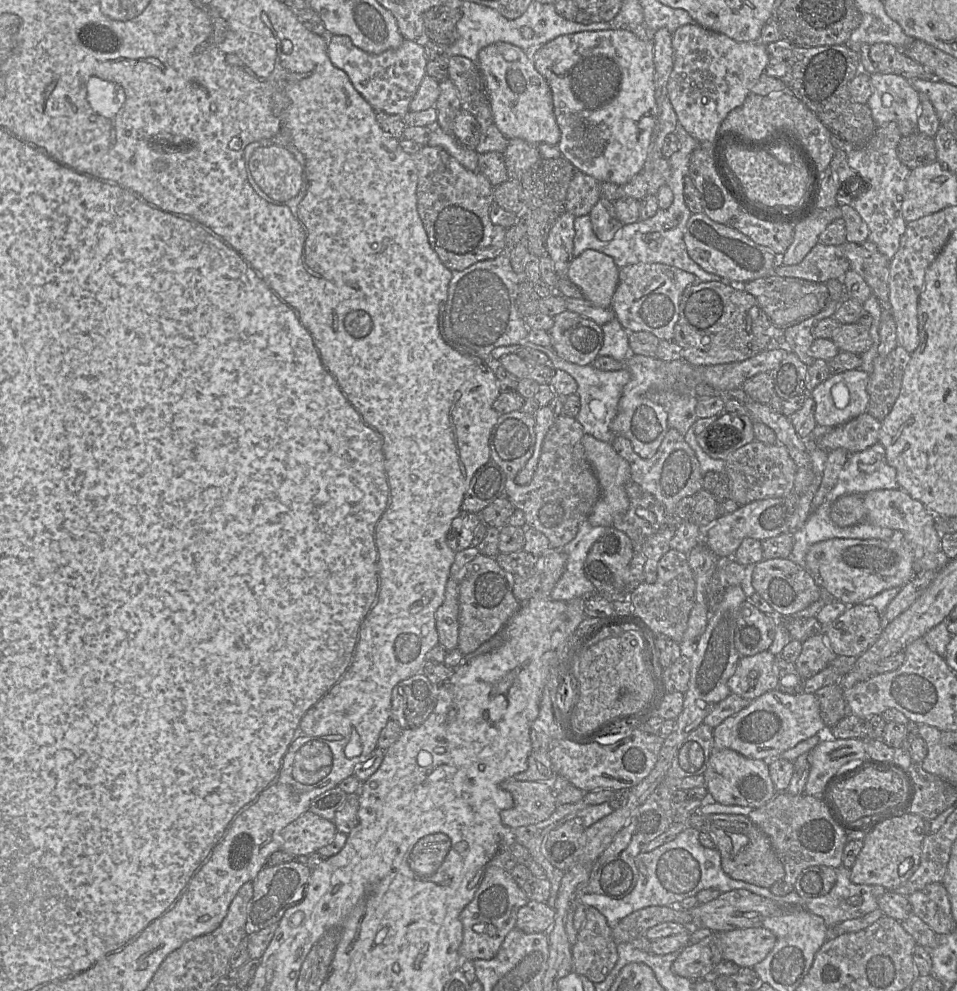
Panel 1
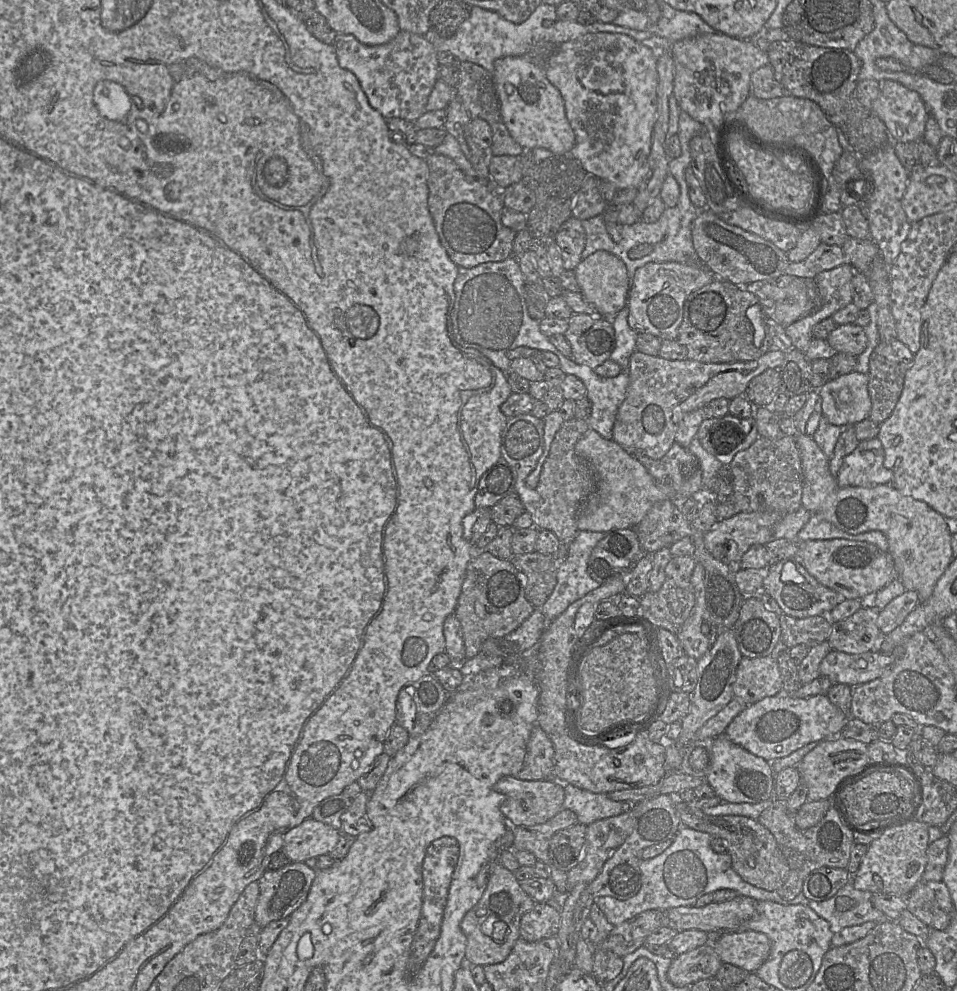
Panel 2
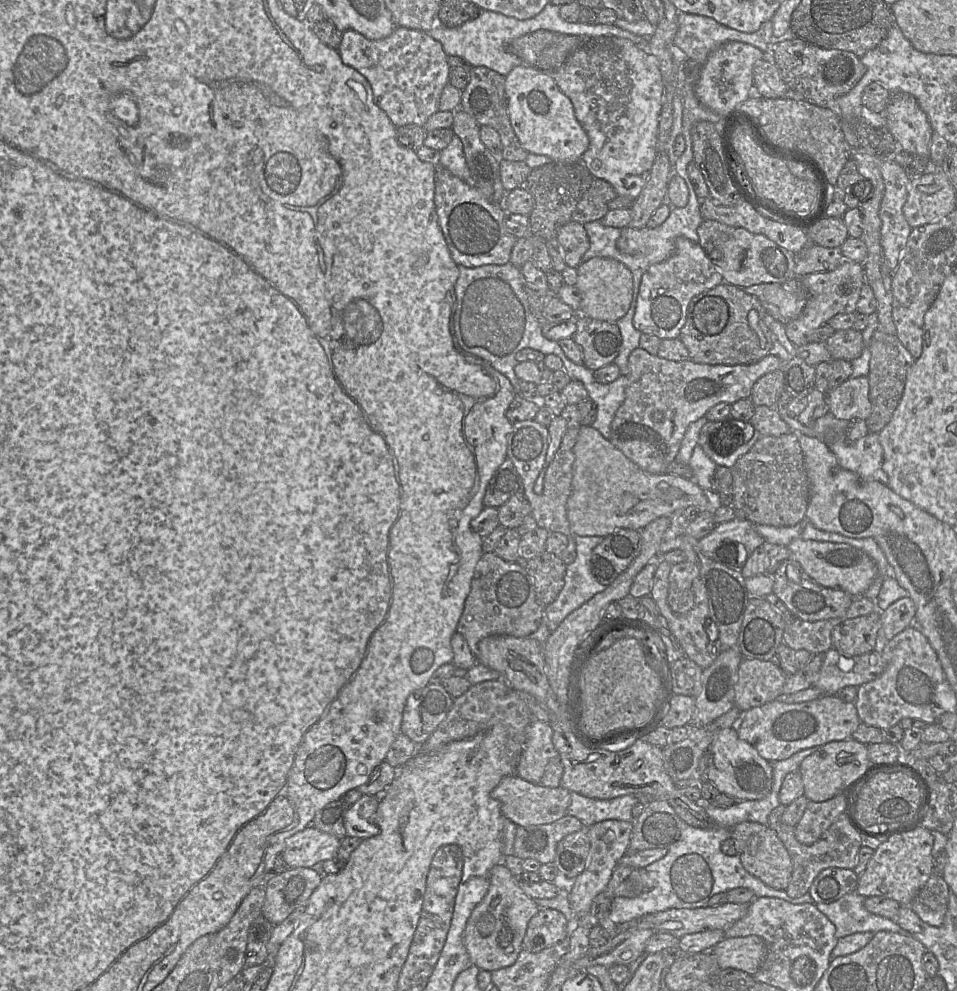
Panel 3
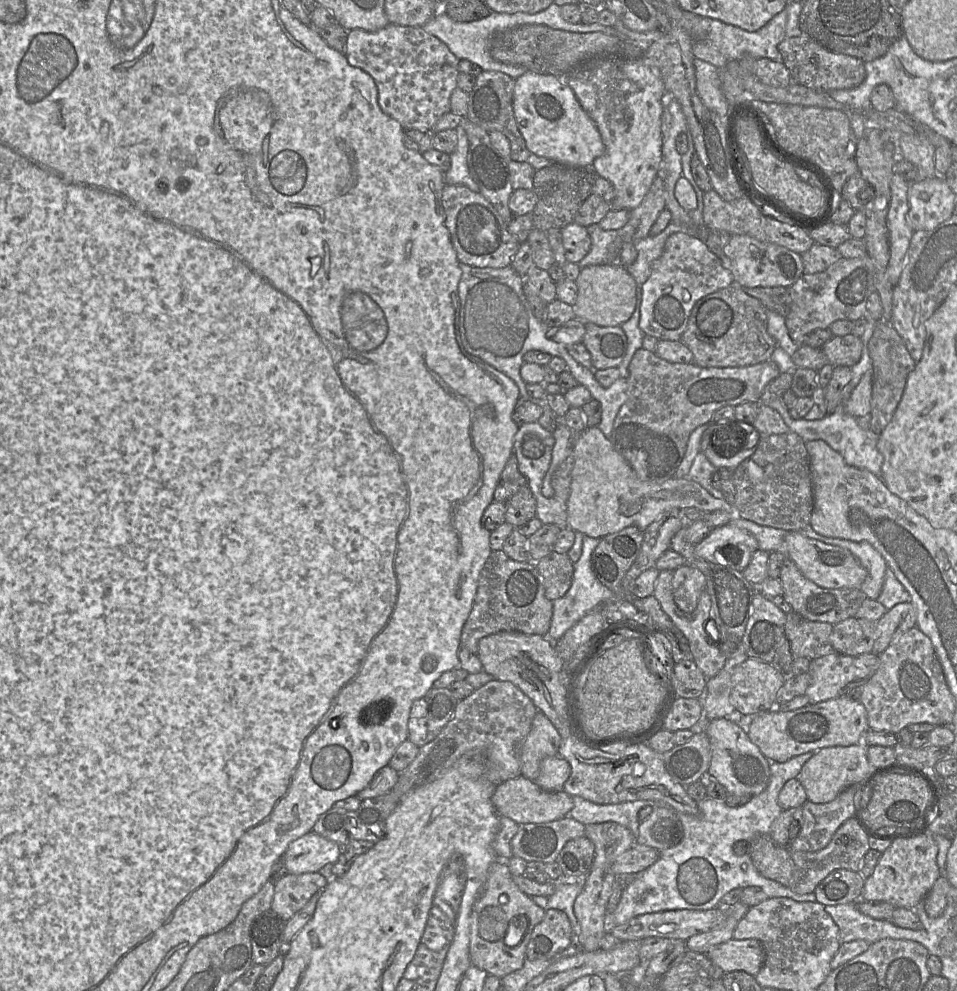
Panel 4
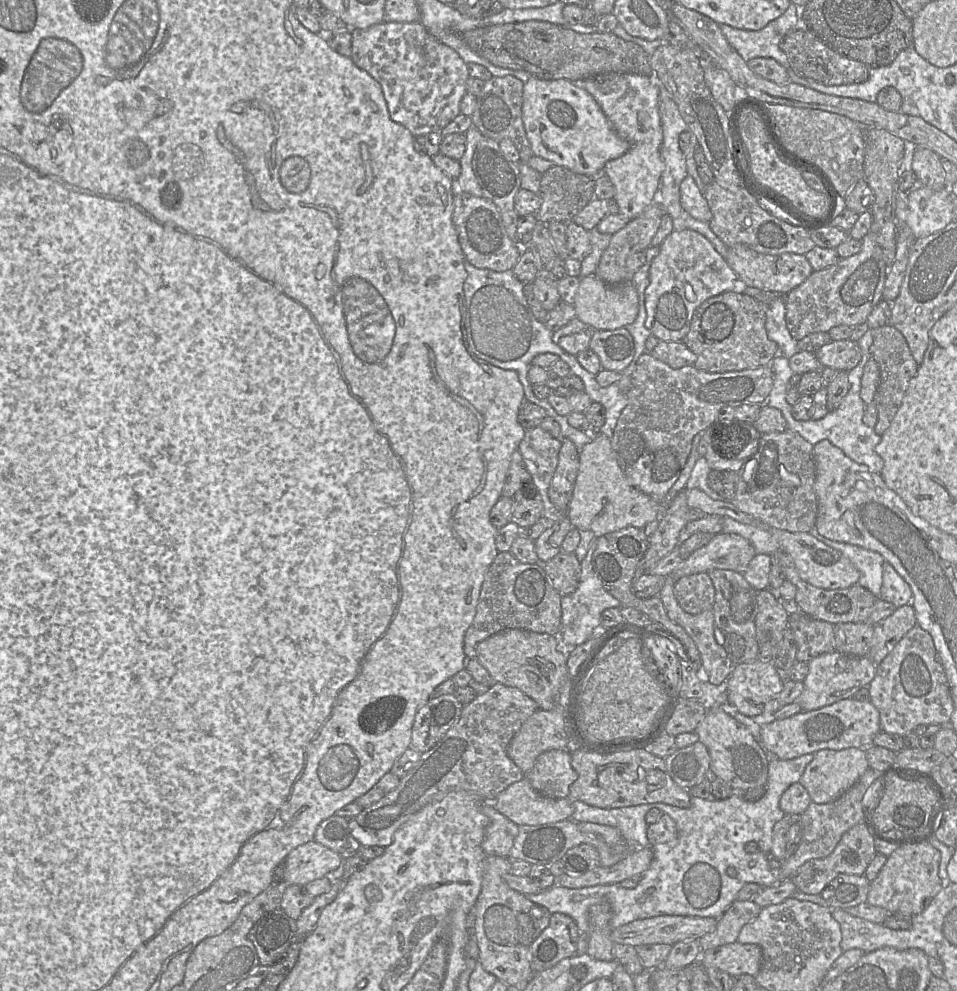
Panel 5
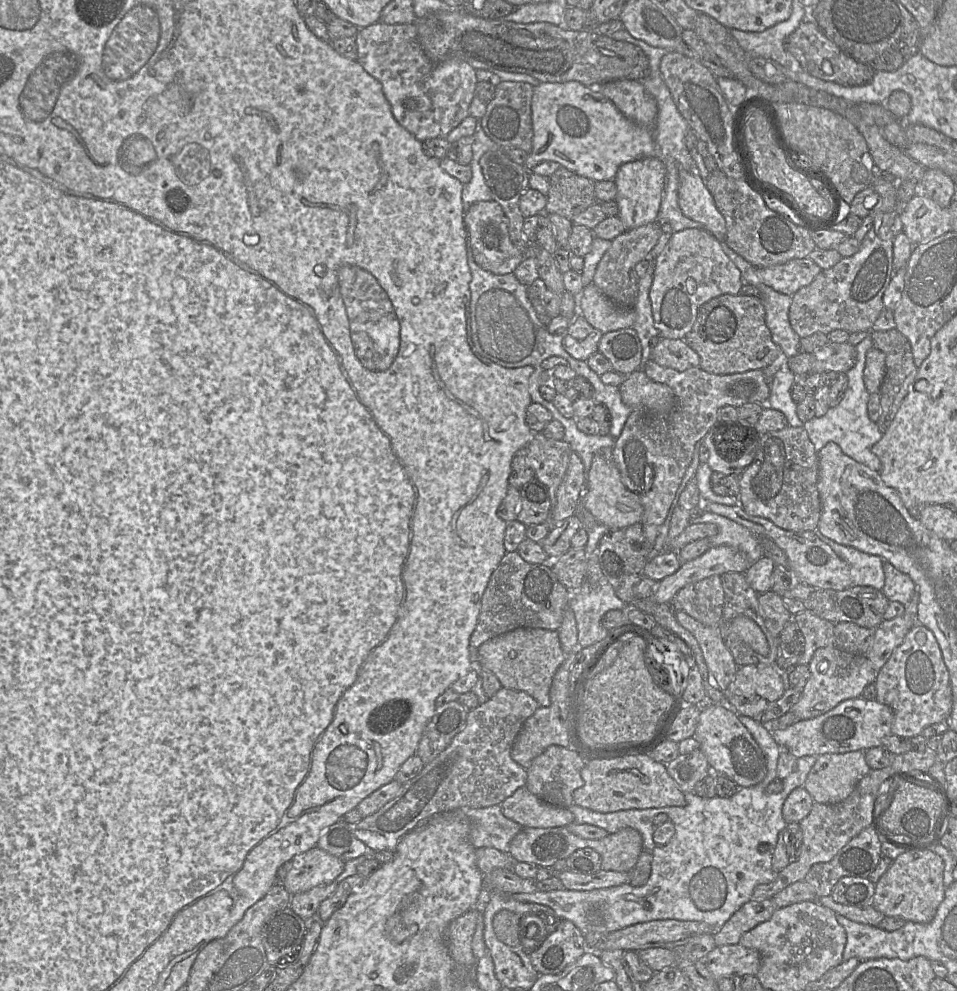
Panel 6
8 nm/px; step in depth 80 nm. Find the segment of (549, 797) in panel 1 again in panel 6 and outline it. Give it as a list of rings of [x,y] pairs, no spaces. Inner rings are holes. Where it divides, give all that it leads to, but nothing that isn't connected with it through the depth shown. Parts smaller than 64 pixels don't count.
[[[526,786],[518,788],[501,804],[503,815],[523,827],[565,827],[574,822],[568,808],[548,804],[532,794]]]

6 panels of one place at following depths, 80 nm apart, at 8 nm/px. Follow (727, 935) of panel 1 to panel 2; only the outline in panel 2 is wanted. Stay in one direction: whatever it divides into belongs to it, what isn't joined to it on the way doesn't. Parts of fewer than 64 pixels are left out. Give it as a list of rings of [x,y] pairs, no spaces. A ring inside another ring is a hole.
[[[750,930],[726,932],[714,936],[710,942],[723,963],[735,965],[748,973],[756,972],[768,958],[771,950],[771,942],[766,934]]]

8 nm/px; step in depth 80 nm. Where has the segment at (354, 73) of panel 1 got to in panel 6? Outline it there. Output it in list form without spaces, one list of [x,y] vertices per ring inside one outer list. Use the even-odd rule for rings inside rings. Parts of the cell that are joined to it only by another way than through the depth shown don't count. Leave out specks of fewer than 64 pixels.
[[[378,21],[359,28],[355,40],[357,62],[382,84],[393,117],[420,142],[446,138],[470,116],[469,108],[478,82],[476,69],[456,58],[432,63],[420,45],[415,22],[390,25]]]

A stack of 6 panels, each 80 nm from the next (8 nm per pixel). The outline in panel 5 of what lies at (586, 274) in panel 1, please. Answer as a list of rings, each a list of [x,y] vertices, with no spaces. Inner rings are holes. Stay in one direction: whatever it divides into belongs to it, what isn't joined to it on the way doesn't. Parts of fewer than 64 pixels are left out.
[[[594,273],[580,279],[573,306],[576,317],[585,324],[596,330],[615,330],[635,321],[639,310],[638,293],[632,281],[608,285]]]

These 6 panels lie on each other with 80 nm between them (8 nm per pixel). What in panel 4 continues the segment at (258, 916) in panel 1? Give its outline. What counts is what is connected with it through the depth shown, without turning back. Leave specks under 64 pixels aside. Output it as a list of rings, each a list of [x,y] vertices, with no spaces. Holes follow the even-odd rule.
[[[319,872],[290,874],[275,882],[271,911],[283,921],[291,919],[316,894],[321,893],[328,880]]]

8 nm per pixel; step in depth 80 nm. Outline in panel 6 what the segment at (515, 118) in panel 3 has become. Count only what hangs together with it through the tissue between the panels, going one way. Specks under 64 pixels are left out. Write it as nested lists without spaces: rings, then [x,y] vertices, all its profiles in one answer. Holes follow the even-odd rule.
[[[577,81],[540,83],[535,86],[531,102],[531,116],[533,147],[524,164],[528,170],[541,162],[553,161],[594,182],[613,181],[621,165],[643,158],[659,157],[659,148],[655,143],[651,129],[631,121],[612,101]]]

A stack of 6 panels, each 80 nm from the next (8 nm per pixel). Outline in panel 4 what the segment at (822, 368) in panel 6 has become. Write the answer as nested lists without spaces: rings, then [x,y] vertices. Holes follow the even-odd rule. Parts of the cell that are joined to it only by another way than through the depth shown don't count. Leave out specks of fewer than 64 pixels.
[[[850,333],[844,336],[833,336],[821,350],[832,366],[851,368],[860,360],[862,348],[861,338]]]

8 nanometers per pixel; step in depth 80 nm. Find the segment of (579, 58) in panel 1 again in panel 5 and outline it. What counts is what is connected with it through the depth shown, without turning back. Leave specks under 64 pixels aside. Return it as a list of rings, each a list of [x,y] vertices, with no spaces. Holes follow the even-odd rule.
[[[609,73],[572,82],[594,97],[617,134],[629,144],[625,154],[605,164],[603,173],[615,188],[614,199],[618,204],[619,213],[632,220],[652,203],[657,202],[657,192],[664,169],[657,81],[653,75]]]

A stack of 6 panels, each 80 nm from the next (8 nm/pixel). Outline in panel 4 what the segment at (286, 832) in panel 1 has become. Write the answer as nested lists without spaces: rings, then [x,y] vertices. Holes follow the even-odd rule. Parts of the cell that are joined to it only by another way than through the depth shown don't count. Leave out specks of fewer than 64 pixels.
[[[313,830],[292,841],[282,856],[287,872],[302,874],[319,872],[327,864],[334,864],[342,847]]]

